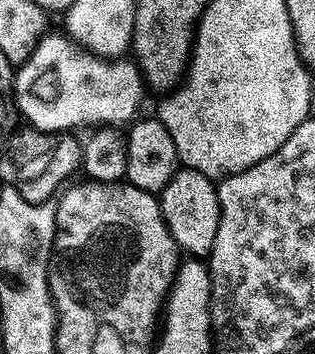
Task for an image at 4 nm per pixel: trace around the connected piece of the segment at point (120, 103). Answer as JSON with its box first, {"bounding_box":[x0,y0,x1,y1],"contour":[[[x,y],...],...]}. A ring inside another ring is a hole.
{"bounding_box":[18,33,146,130],"contour":[[[45,33],[28,61],[18,70],[19,77],[21,74],[25,78],[25,88],[36,94],[48,94],[52,86],[56,86],[57,92],[60,93],[56,102],[64,106],[64,110],[50,111],[49,120],[64,122],[68,130],[74,129],[75,126],[96,128],[101,124],[131,123],[137,117],[140,93],[146,90],[140,67],[135,61],[100,58],[63,33],[52,33]]]}

